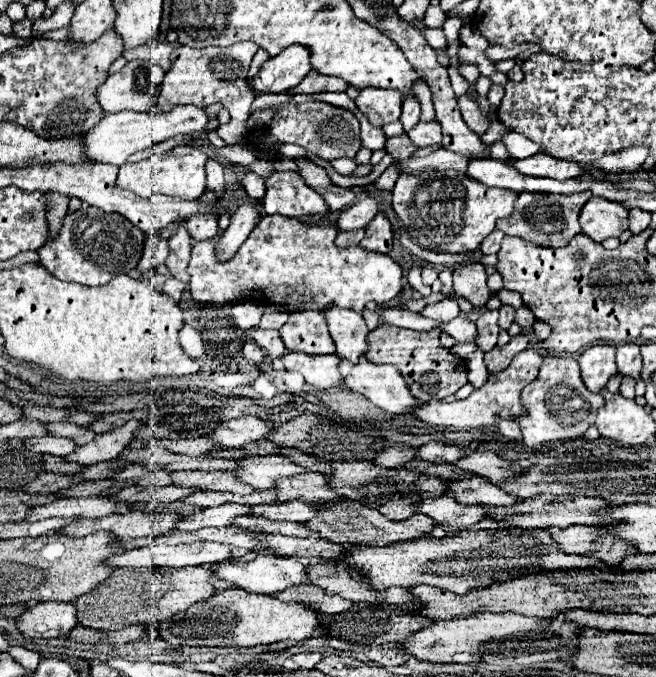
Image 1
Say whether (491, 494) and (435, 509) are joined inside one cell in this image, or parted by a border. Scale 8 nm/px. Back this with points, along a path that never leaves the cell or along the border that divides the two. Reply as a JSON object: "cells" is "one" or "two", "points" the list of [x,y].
{"cells":"two","points":[[444,494],[454,497],[454,500],[456,502],[459,502],[461,505],[464,506],[479,504],[486,505],[487,507]]}

